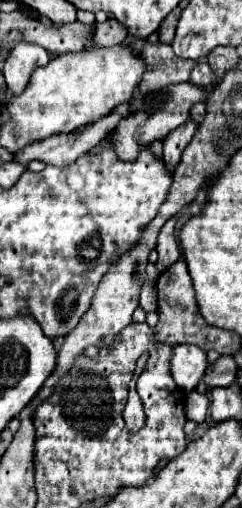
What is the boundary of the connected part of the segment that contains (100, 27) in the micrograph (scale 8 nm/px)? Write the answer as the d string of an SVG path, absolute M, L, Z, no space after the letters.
M108 18L106 22L96 24L92 40L96 46L116 46L122 44L126 36L128 36L128 28L120 24L116 18Z

